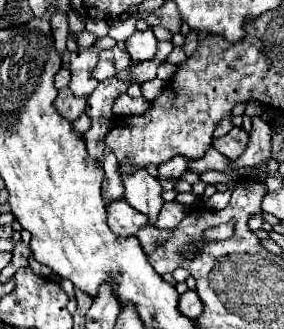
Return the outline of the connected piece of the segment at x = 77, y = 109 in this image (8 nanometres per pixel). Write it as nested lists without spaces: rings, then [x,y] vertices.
[[[65,87],[65,89],[59,89],[59,95],[57,95],[57,99],[55,99],[55,107],[57,107],[57,111],[59,111],[59,115],[61,115],[63,119],[75,121],[75,119],[85,111],[87,101],[85,101],[83,97],[75,97],[75,95],[71,93],[71,89]]]

